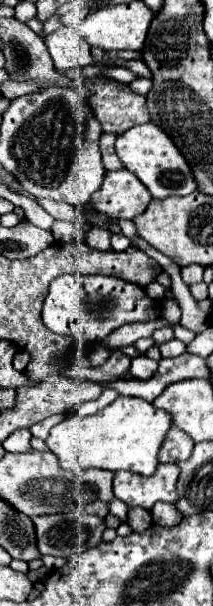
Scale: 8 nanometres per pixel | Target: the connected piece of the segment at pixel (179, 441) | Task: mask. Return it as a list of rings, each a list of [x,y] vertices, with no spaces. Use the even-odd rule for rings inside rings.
[[[171,428],[159,452],[159,462],[179,462],[191,456],[195,442],[189,440],[179,428]]]

